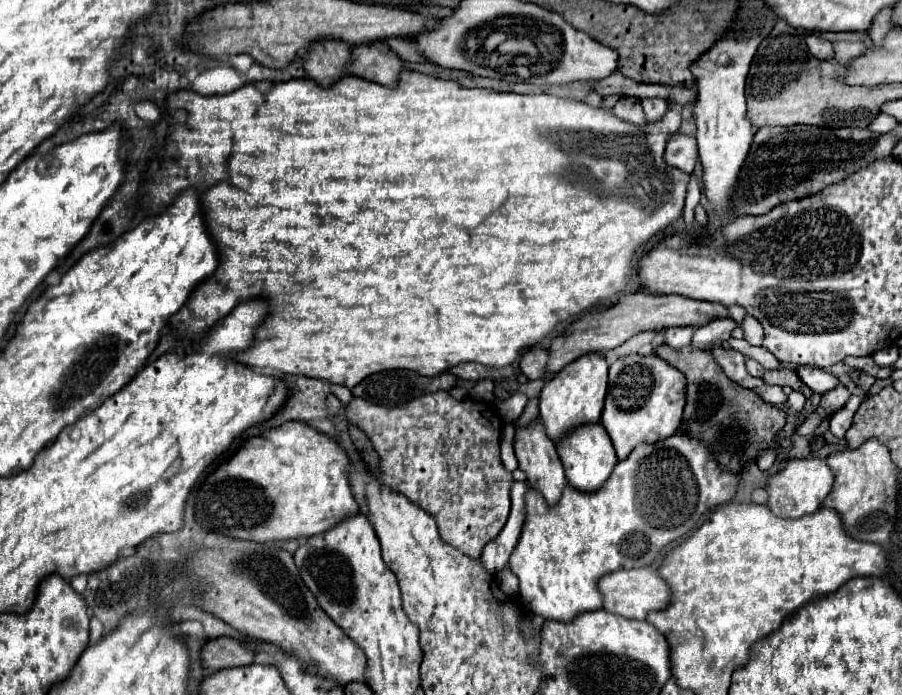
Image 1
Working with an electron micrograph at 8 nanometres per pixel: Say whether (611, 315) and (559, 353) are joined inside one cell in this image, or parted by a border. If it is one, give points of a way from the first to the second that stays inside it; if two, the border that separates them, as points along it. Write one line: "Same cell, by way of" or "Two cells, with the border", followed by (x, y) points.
Same cell, by way of (589, 336)

